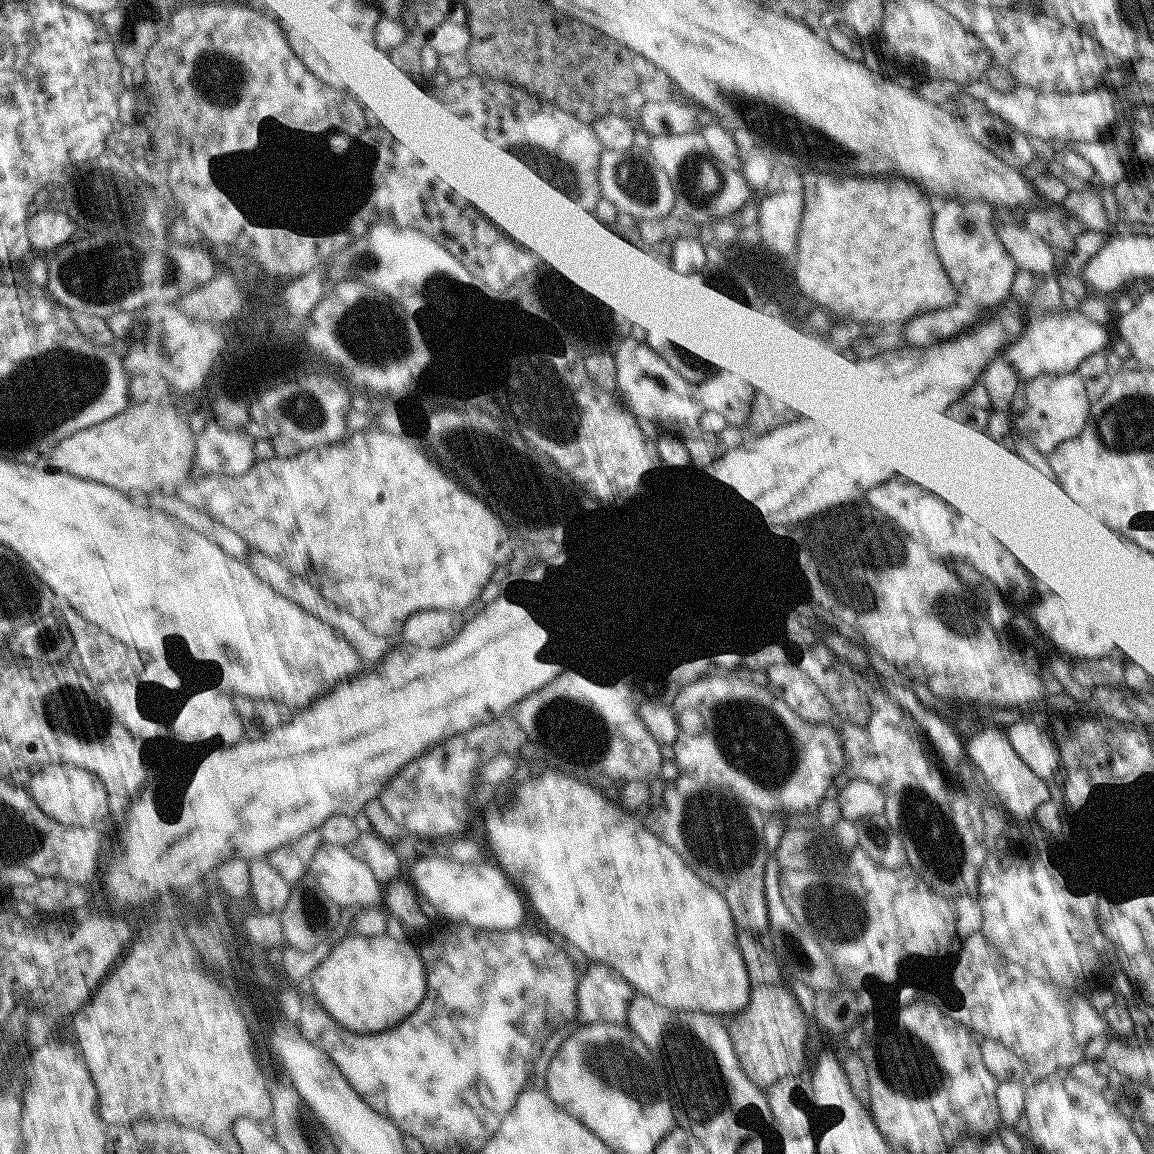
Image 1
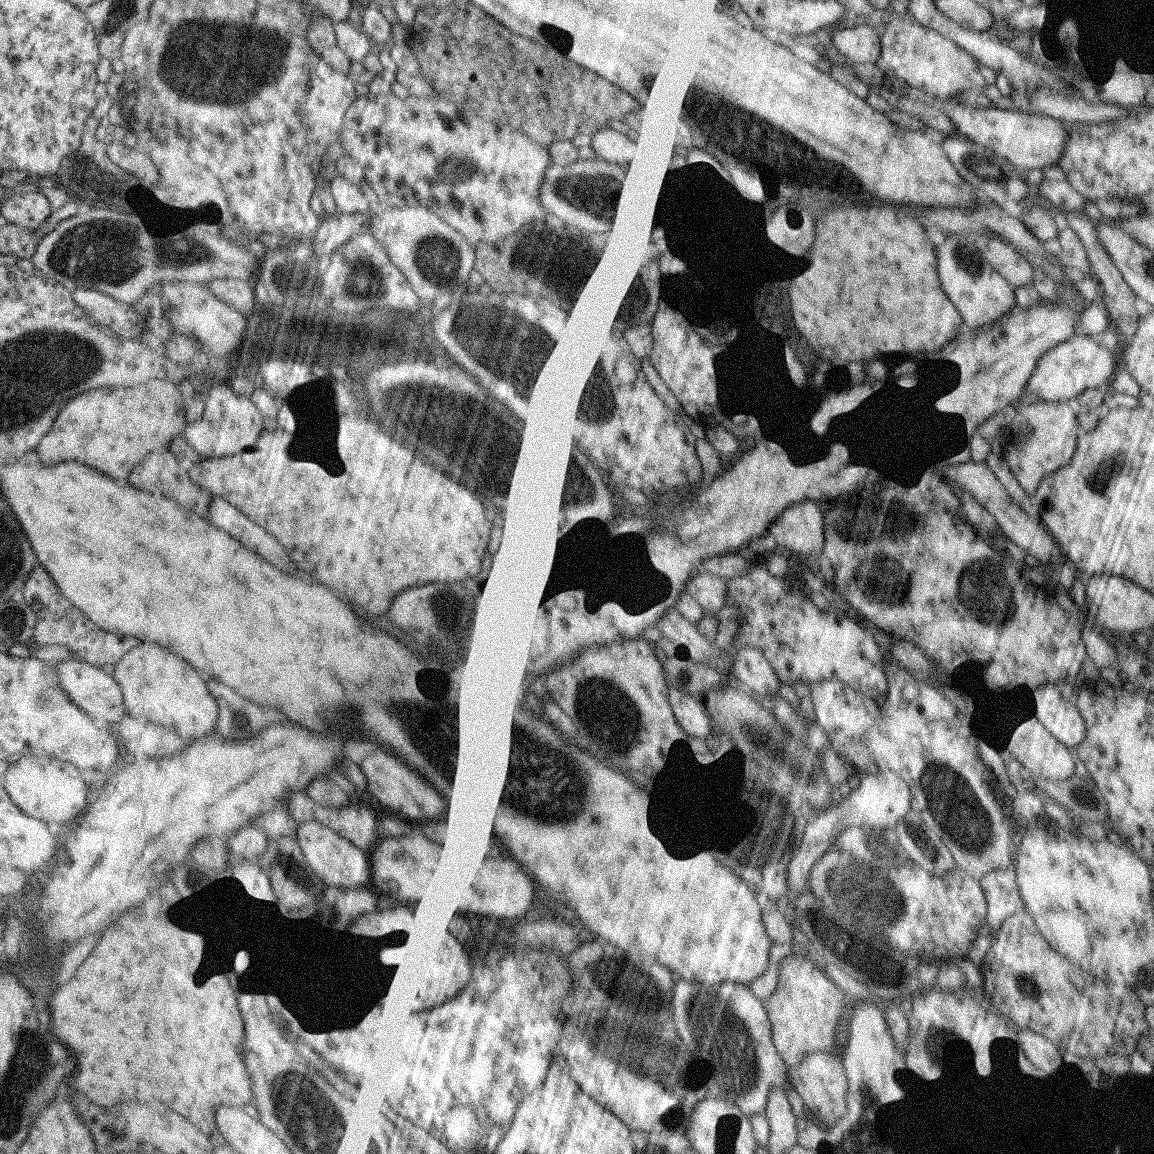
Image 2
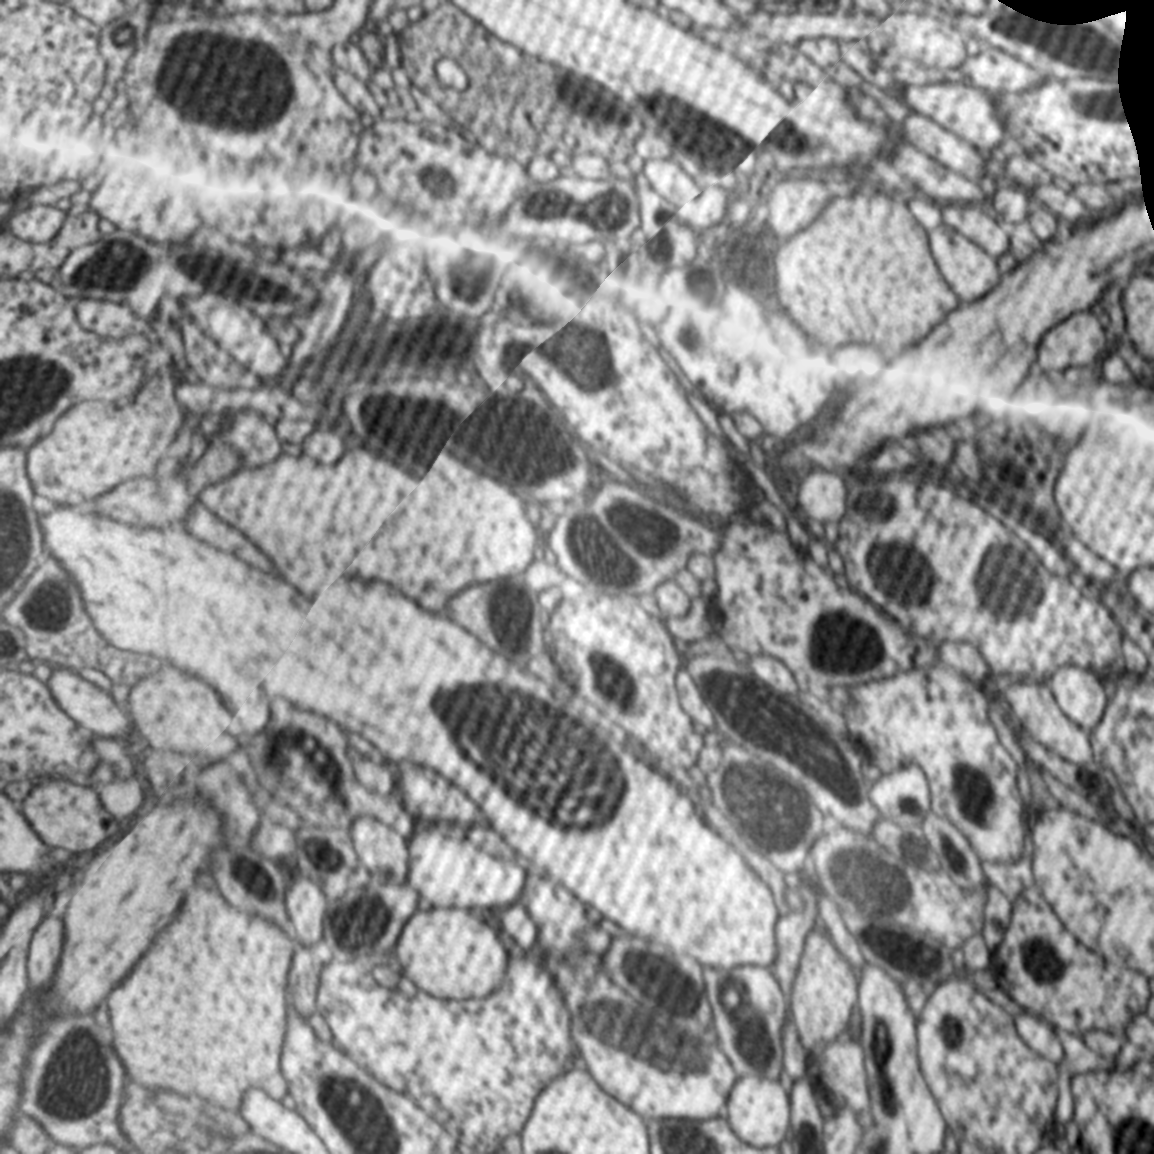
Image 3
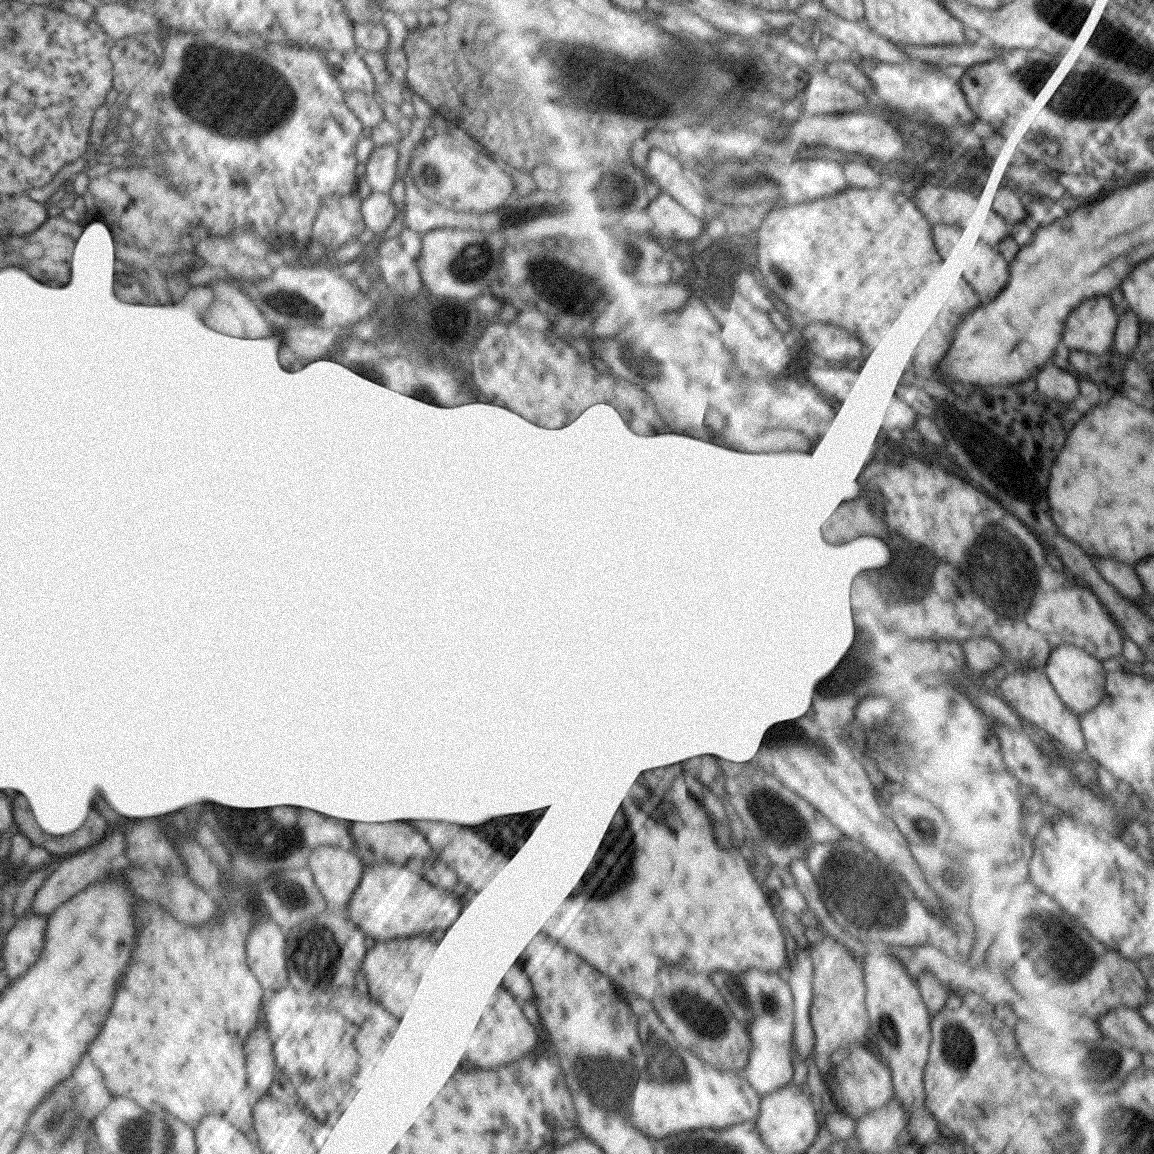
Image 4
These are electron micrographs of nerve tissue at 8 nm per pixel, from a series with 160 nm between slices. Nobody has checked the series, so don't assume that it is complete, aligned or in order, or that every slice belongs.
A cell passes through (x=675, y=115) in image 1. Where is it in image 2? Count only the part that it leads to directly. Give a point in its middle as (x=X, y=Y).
(x=611, y=145)

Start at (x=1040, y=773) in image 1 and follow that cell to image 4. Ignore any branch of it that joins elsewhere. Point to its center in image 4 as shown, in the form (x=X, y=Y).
(x=1078, y=680)

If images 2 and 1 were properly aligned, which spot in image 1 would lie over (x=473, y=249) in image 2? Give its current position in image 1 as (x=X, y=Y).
(x=482, y=277)

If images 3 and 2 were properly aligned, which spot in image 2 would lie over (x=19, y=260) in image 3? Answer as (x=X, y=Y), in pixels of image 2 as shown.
(x=5, y=237)

